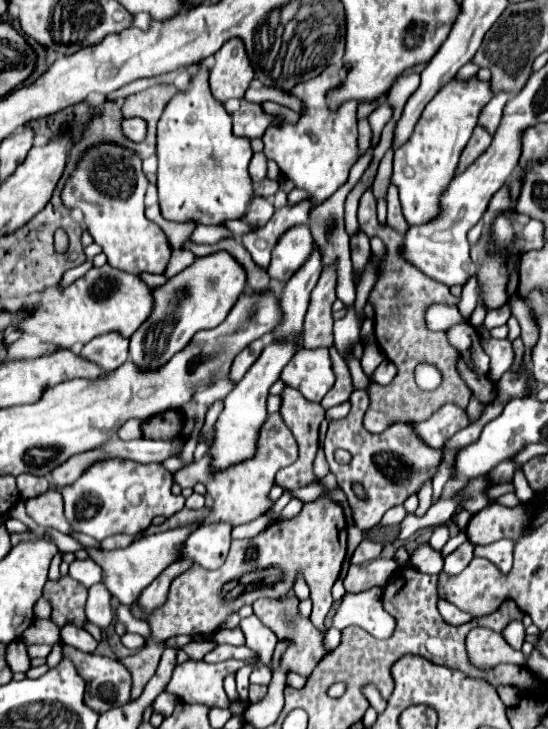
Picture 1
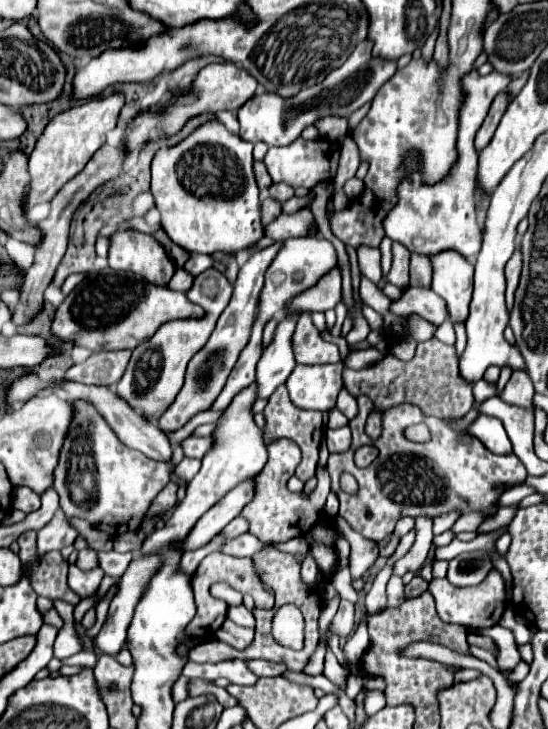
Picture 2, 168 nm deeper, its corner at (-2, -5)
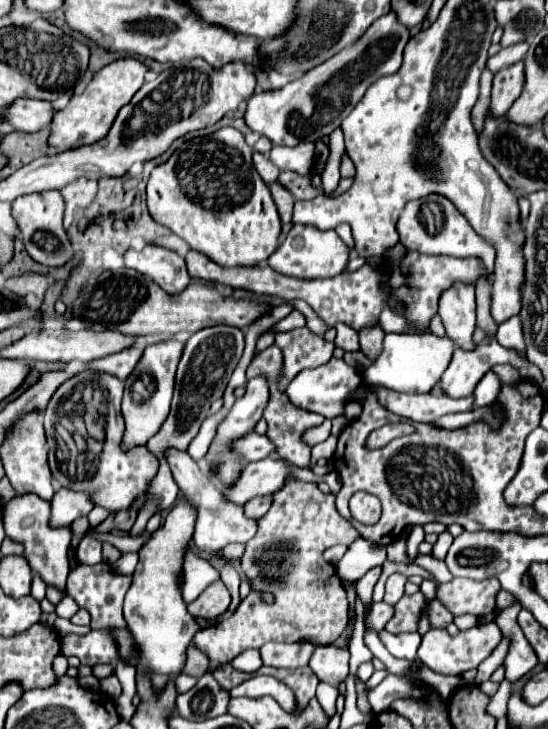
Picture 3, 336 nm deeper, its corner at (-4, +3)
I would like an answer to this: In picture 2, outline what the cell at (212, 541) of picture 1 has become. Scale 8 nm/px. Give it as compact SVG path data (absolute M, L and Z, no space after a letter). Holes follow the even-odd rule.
M236 517L234 521L230 521L230 523L220 531L220 535L222 535L224 539L234 539L234 537L246 533L246 531L248 531L248 523L246 523L246 519Z

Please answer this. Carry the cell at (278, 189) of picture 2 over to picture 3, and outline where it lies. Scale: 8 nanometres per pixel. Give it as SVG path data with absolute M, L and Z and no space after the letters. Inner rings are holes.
M282 171L278 181L294 195L294 199L314 199L320 195L320 191L312 185L310 177L300 177L292 171Z

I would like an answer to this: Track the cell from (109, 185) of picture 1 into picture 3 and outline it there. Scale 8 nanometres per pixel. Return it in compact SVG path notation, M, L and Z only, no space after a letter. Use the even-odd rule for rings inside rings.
M146 245L140 251L130 249L124 255L124 263L128 269L136 269L140 275L156 281L156 285L170 295L178 295L184 285L190 285L184 257L166 247Z

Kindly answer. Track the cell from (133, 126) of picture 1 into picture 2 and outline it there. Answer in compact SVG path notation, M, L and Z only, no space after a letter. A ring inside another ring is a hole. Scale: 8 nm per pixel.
M122 143L118 147L110 147L110 145L102 145L96 155L86 163L86 167L74 177L70 179L62 189L60 193L52 199L52 211L50 215L38 223L38 227L42 229L42 241L40 245L36 247L36 261L34 265L26 271L26 277L24 277L24 289L22 289L22 295L20 295L20 301L18 305L14 307L14 315L12 315L12 321L16 325L22 325L26 323L28 319L32 319L40 307L42 307L42 295L44 295L44 289L50 285L54 273L56 273L56 267L60 265L64 253L66 253L66 243L68 243L68 225L70 225L70 219L72 219L72 213L74 209L90 195L92 189L96 189L98 185L102 185L104 181L116 177L120 171L122 171L122 165L126 163L126 153L122 153Z

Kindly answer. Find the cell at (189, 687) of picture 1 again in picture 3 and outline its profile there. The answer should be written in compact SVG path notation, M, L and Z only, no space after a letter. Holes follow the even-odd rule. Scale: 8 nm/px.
M256 675L248 681L244 681L242 685L234 687L230 691L232 697L264 697L264 695L270 695L278 701L278 705L286 711L286 713L294 713L296 711L296 699L294 699L294 693L282 683L278 681L276 677L268 677L268 675Z

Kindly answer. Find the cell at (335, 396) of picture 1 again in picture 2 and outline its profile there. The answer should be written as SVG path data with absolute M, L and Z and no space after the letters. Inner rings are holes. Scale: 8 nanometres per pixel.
M338 407L330 409L330 411L328 411L328 427L330 427L330 429L336 429L336 427L344 427L344 425L348 425L346 415L344 415Z

